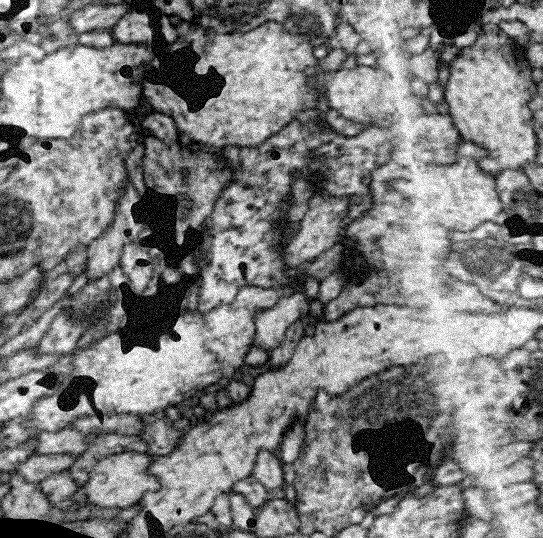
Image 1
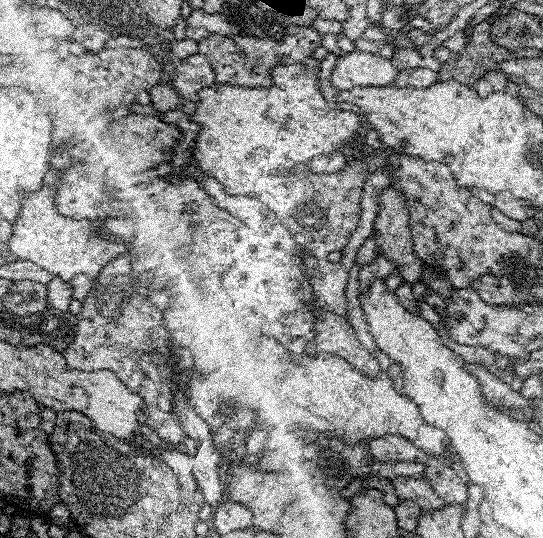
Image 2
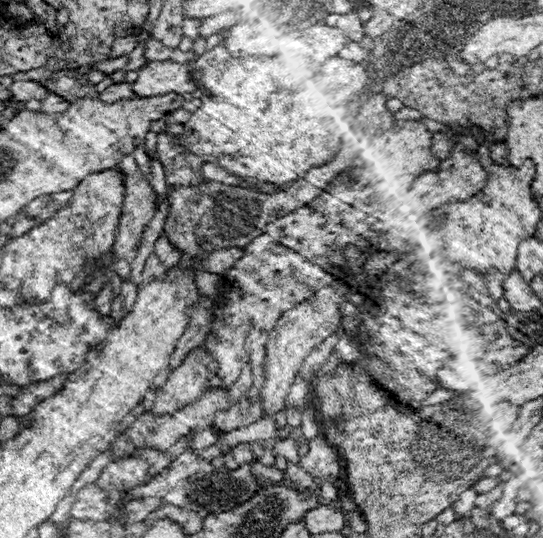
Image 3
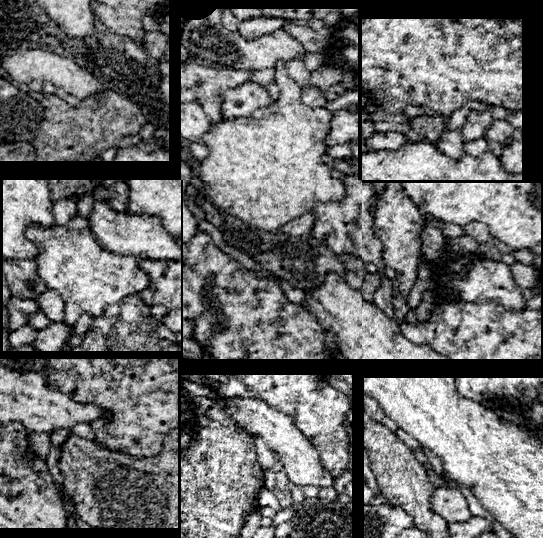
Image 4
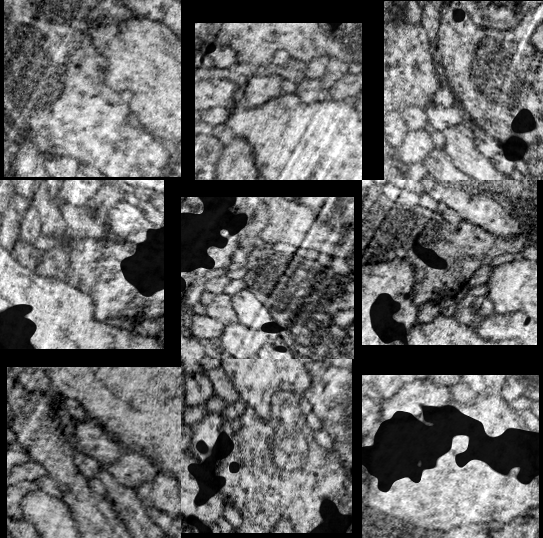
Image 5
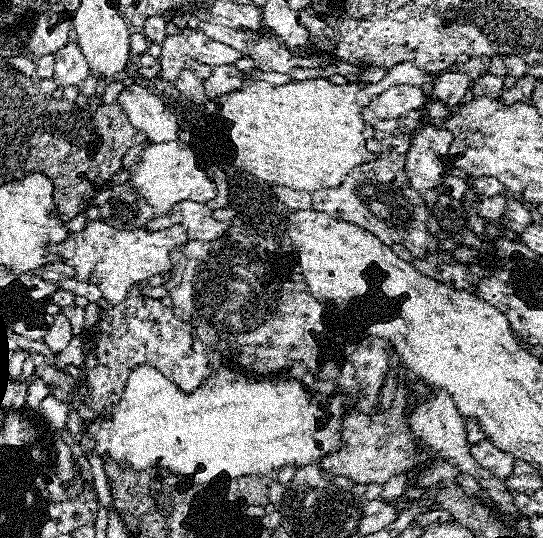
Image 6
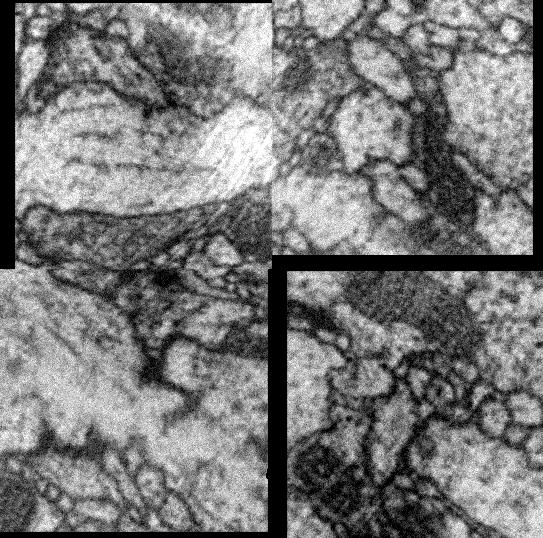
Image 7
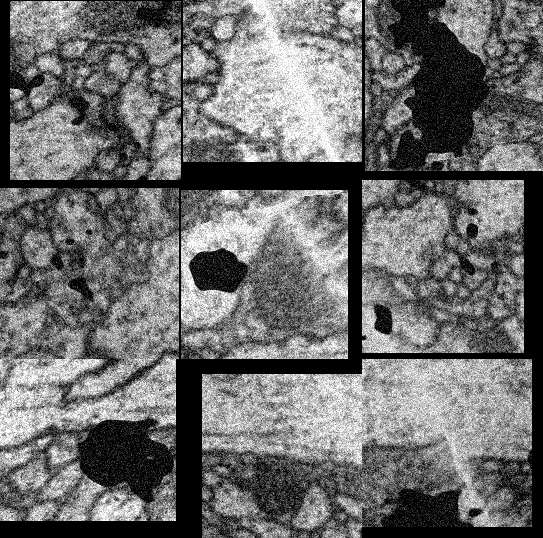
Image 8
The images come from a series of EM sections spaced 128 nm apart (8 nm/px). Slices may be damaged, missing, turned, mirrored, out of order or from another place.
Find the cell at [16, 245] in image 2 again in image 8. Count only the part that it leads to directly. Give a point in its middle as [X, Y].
[406, 240]

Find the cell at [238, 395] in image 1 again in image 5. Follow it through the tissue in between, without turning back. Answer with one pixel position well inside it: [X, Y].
[215, 286]

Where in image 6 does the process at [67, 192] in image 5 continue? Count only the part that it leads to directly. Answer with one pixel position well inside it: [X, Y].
[490, 210]

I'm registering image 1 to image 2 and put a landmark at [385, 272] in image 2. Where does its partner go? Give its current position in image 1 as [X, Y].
[122, 243]

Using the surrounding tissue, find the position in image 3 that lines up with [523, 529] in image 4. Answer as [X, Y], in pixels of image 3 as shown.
[43, 507]

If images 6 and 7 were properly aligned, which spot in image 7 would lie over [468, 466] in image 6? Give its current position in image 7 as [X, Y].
[127, 494]

